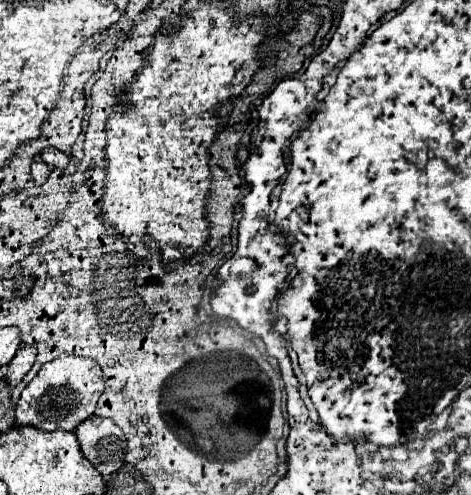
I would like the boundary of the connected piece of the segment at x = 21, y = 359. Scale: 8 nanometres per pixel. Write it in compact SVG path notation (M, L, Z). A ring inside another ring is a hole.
M21 346L19 348L19 352L15 354L15 358L5 368L5 382L9 386L17 386L23 380L23 376L29 372L29 368L35 362L35 354L37 352L31 346Z

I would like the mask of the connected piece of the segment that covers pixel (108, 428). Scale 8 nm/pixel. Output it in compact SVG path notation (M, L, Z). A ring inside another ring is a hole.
M91 416L75 428L81 454L99 470L109 476L125 462L125 436L109 418Z

